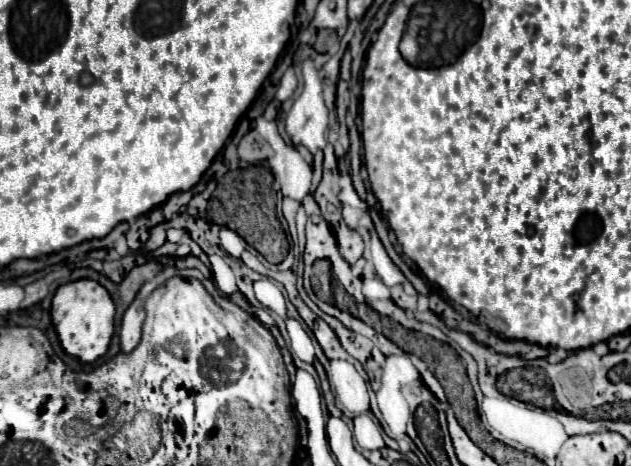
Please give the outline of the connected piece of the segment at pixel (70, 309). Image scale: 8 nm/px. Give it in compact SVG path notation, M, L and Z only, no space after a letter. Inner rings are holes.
M78 280L60 286L52 298L50 316L66 354L82 362L94 362L106 354L114 334L114 304L104 286L94 280Z

